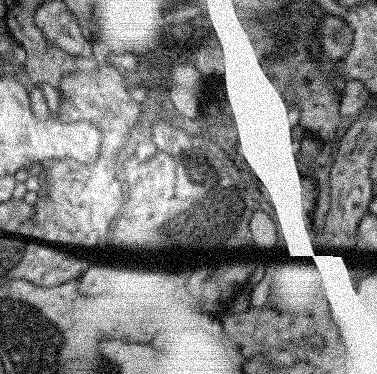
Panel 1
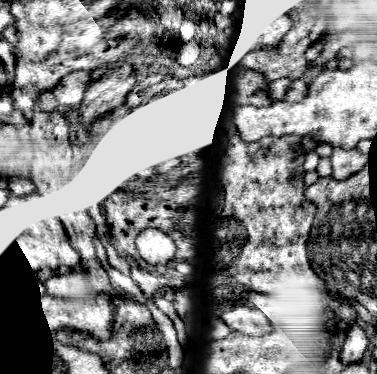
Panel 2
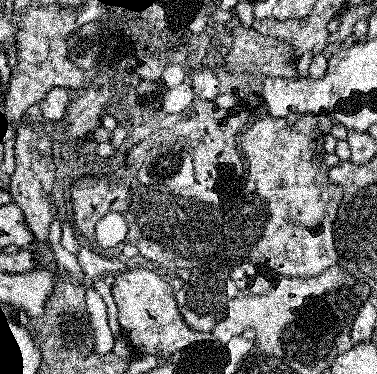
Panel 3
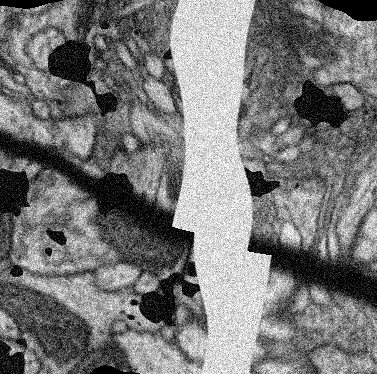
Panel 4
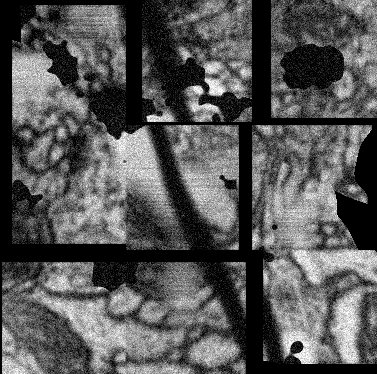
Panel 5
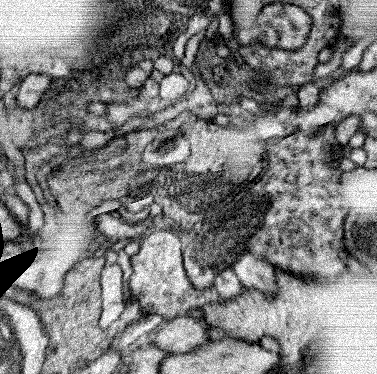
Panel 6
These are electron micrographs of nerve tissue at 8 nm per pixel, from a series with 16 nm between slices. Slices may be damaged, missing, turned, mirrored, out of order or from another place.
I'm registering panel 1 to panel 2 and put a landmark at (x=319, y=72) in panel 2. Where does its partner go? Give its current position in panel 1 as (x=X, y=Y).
(x=18, y=78)

